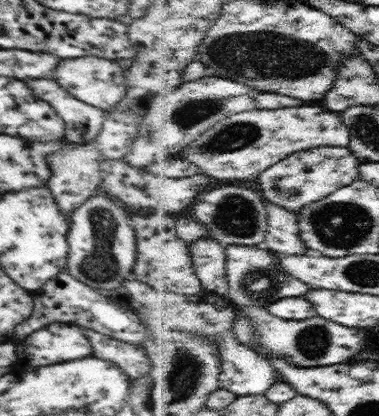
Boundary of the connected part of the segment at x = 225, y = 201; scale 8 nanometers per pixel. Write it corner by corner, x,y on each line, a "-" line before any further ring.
225,185
219,189
201,193
190,213
204,222
210,230
210,236
224,247
229,245
265,245
270,221
262,192
244,189
237,185

